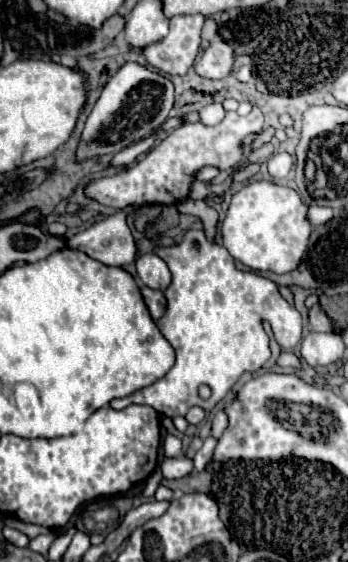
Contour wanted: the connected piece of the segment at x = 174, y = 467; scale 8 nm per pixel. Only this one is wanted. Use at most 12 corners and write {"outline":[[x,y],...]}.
{"outline":[[163,462],[167,480],[191,474],[193,462]]}

